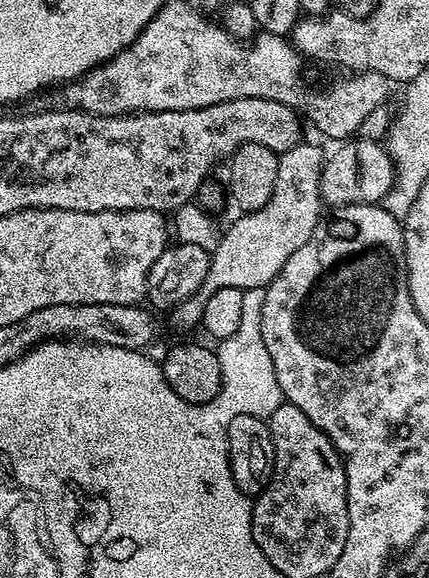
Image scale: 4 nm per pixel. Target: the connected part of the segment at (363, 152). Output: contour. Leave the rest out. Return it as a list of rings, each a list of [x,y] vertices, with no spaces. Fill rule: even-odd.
[[[352,139],[341,144],[334,156],[323,162],[321,171],[321,197],[331,208],[352,204],[381,202],[394,184],[394,163],[385,146],[375,140]]]

